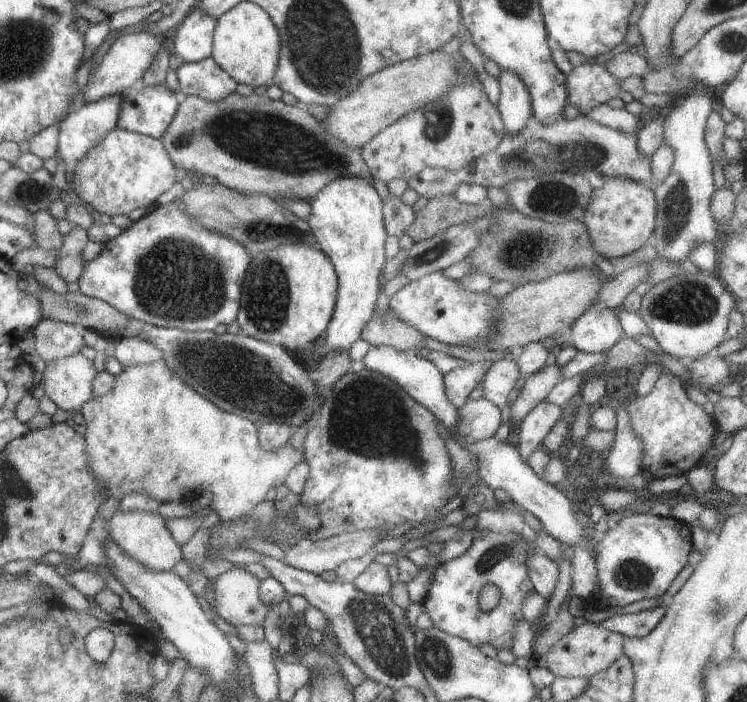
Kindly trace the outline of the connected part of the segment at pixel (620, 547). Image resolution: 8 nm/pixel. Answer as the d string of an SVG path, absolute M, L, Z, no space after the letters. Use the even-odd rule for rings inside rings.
M646 512L625 516L616 523L616 526L600 534L599 544L594 555L595 578L597 578L597 598L585 598L585 607L609 608L617 610L625 604L631 604L644 598L651 599L662 595L679 571L687 564L687 557L692 551L690 525L683 524L671 517L660 517Z

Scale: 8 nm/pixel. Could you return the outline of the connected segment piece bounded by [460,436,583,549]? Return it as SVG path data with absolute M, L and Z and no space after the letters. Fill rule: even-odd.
M490 436L485 440L478 440L473 444L465 444L465 446L460 447L467 450L477 460L478 478L481 478L483 483L491 489L501 488L504 490L510 501L515 502L523 510L535 516L547 534L558 540L564 548L570 549L579 540L583 540L583 530L573 516L574 512L570 509L569 500L552 485L543 482L529 468L526 461L519 458L515 446L509 446L509 444L505 444L504 440Z

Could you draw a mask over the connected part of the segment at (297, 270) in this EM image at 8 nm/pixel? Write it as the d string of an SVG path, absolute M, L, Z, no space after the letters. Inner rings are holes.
M283 244L254 254L241 282L235 322L257 340L294 350L319 341L331 320L336 299L336 276L324 252L307 244Z

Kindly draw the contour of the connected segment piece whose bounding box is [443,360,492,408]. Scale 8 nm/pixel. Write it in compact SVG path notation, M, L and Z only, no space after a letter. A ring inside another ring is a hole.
M491 360L470 363L463 361L461 366L452 368L447 374L443 375L443 392L445 398L459 408L467 399L471 390L479 384L491 366Z

